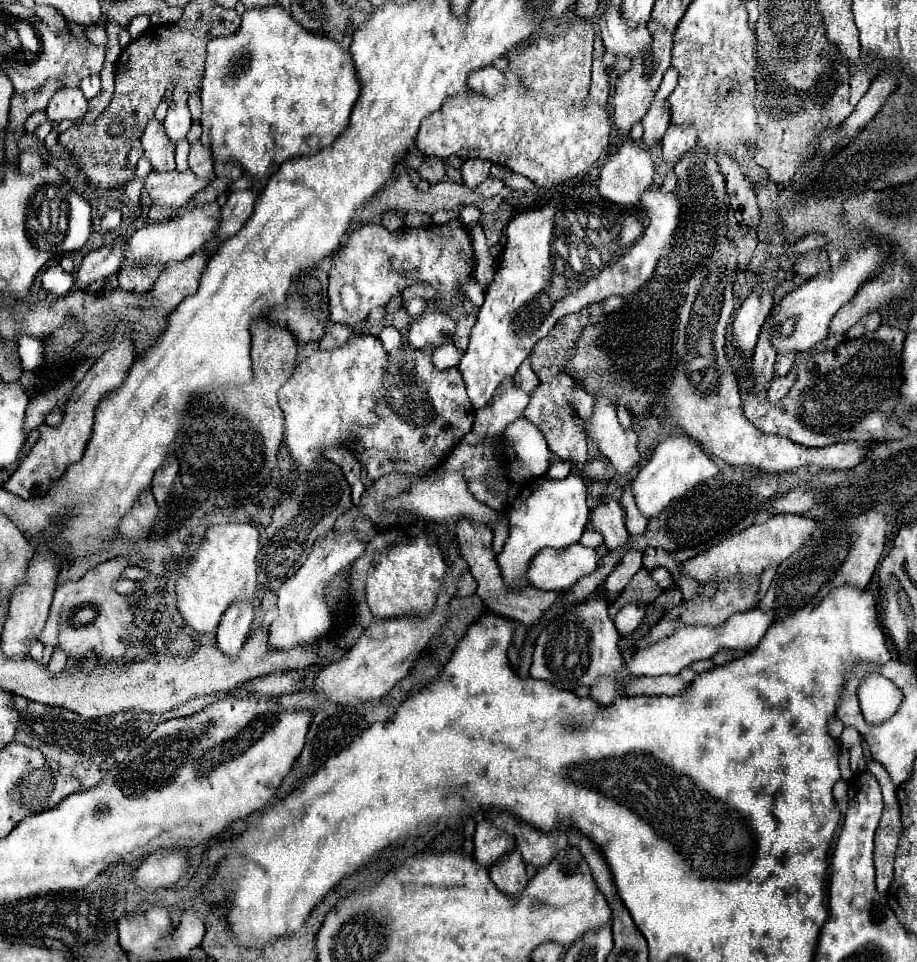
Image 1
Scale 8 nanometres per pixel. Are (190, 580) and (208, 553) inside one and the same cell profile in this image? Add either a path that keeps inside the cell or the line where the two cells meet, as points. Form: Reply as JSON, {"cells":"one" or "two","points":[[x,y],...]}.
{"cells":"one","points":[[198,566]]}

